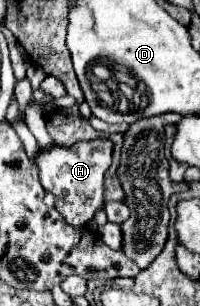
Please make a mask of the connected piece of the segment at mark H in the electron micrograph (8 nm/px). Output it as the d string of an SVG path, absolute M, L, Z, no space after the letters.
M109 139L79 141L73 147L53 145L49 151L41 151L37 157L39 179L45 191L55 195L55 209L63 215L65 223L73 227L83 227L103 205L103 179L111 165L113 143Z

